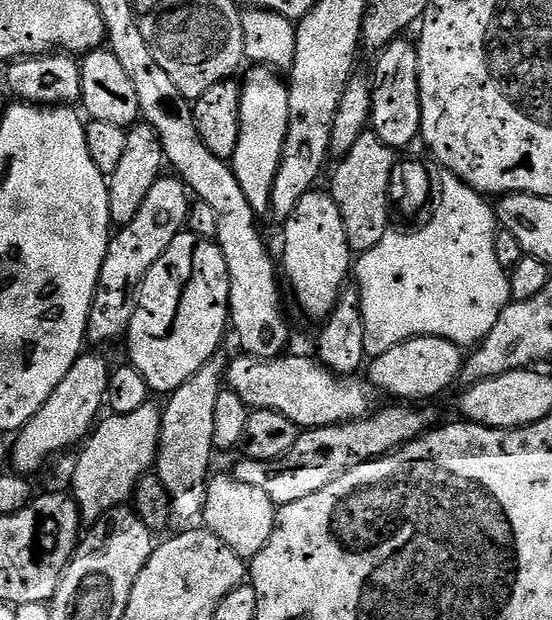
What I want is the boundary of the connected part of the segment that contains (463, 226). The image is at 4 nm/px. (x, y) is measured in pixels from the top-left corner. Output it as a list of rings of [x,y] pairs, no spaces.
[[[448,172],[442,173],[442,175],[441,199],[438,200],[437,207],[434,208],[433,215],[430,216],[429,223],[426,226],[421,226],[418,230],[413,231],[391,228],[383,236],[383,240],[379,240],[379,244],[375,244],[375,248],[371,248],[366,254],[362,254],[356,259],[355,278],[357,274],[357,279],[355,279],[355,285],[361,294],[361,307],[363,308],[363,344],[365,345],[365,353],[370,359],[383,356],[383,352],[391,352],[391,348],[395,348],[407,340],[422,338],[423,336],[435,336],[443,340],[451,340],[455,345],[462,348],[476,347],[488,336],[491,328],[495,328],[495,320],[499,320],[499,316],[505,311],[505,307],[510,305],[509,275],[499,265],[499,260],[495,257],[495,236],[499,229],[499,223],[490,199],[479,193],[475,188],[468,186],[459,176]]]

